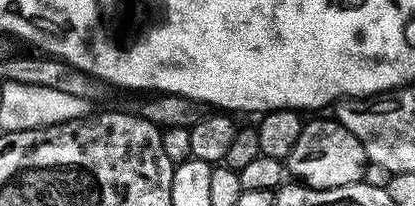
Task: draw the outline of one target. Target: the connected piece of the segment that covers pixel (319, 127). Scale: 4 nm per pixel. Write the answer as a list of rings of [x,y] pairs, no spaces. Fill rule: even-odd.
[[[337,119],[330,121],[307,120],[300,131],[300,139],[296,139],[296,147],[292,147],[290,156],[284,165],[295,182],[309,185],[311,189],[331,189],[354,185],[363,180],[368,158],[360,139],[348,131]]]

